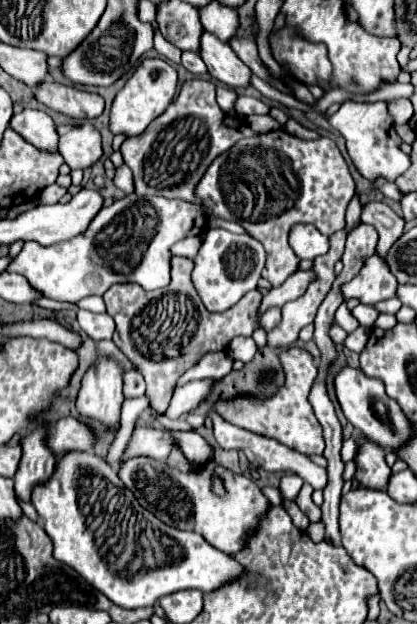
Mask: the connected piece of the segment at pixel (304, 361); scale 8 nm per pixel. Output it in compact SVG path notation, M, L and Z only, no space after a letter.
M291 346L281 352L281 362L283 362L283 368L287 370L287 382L285 382L283 390L279 390L279 394L275 394L275 398L267 398L267 400L235 398L231 402L215 404L215 410L227 422L231 422L239 428L245 428L249 432L273 438L291 450L297 450L307 456L323 454L325 442L323 442L323 434L321 434L321 424L317 422L313 408L309 404L309 392L311 392L311 386L317 378L315 360L305 350Z

